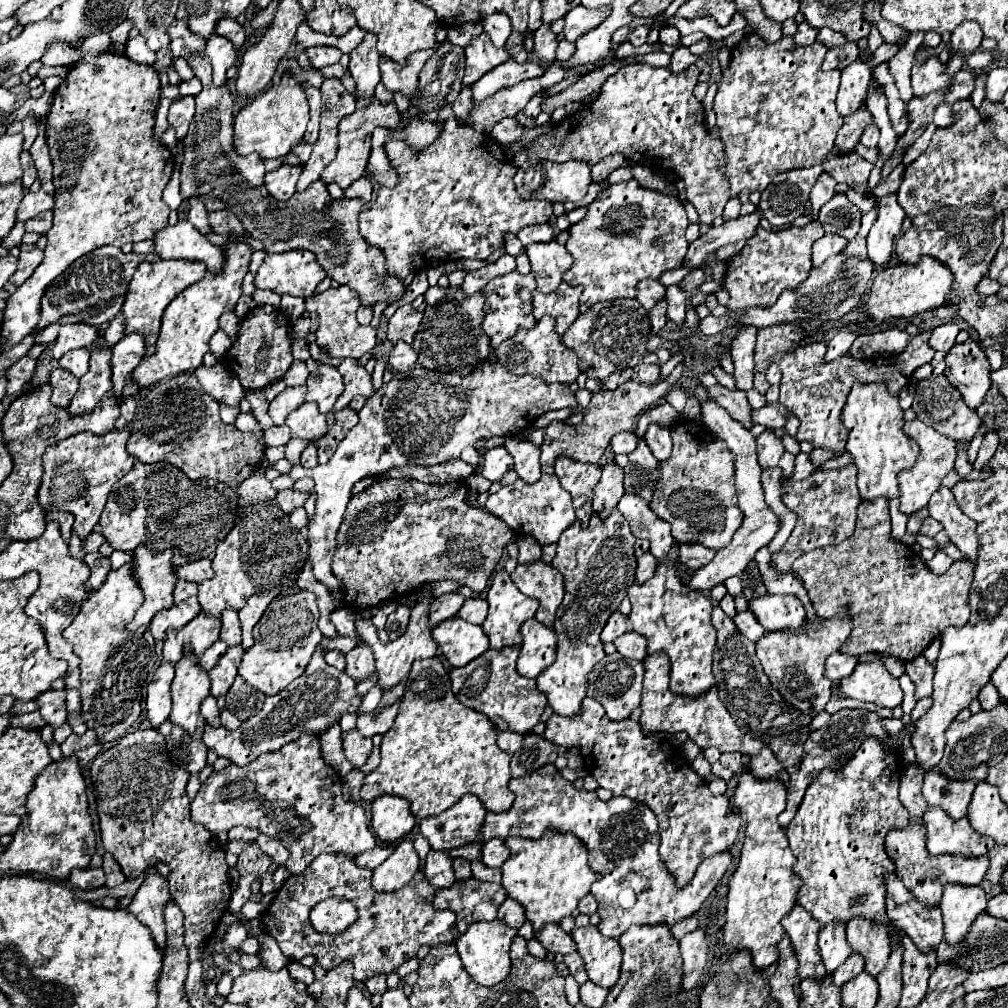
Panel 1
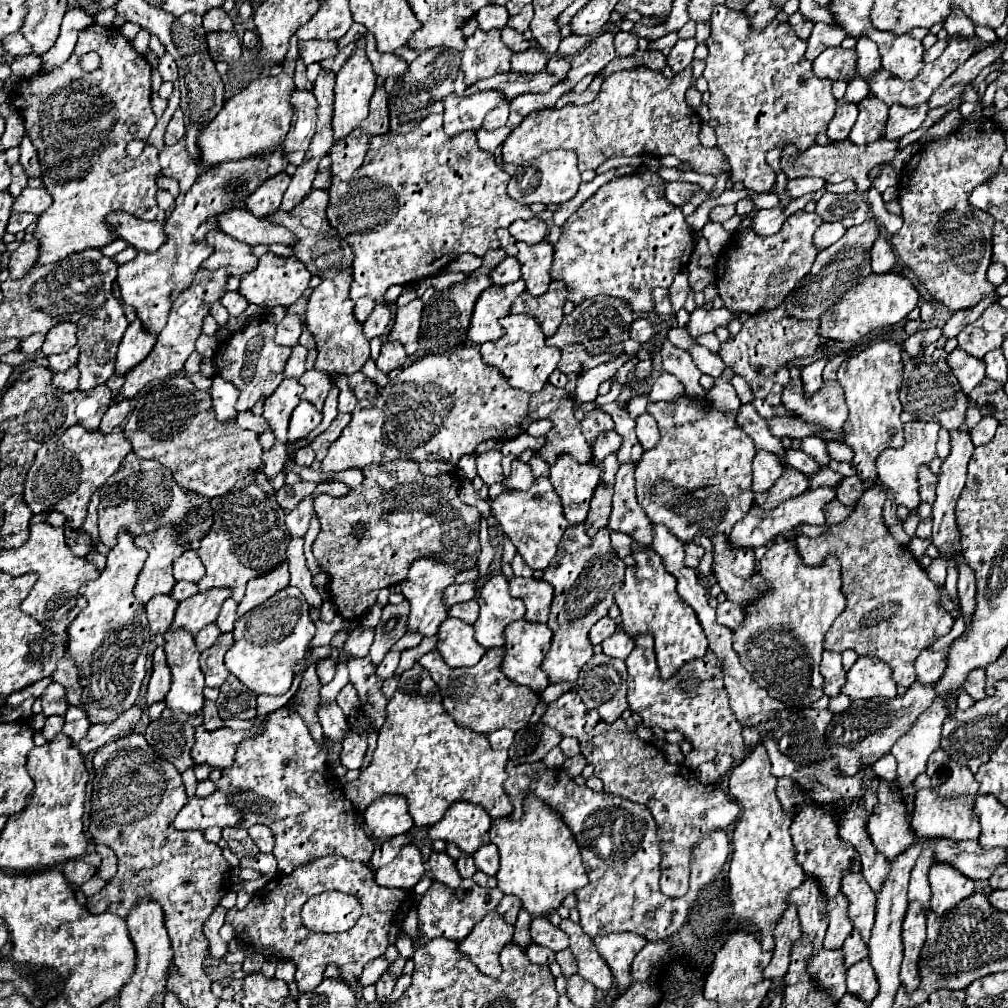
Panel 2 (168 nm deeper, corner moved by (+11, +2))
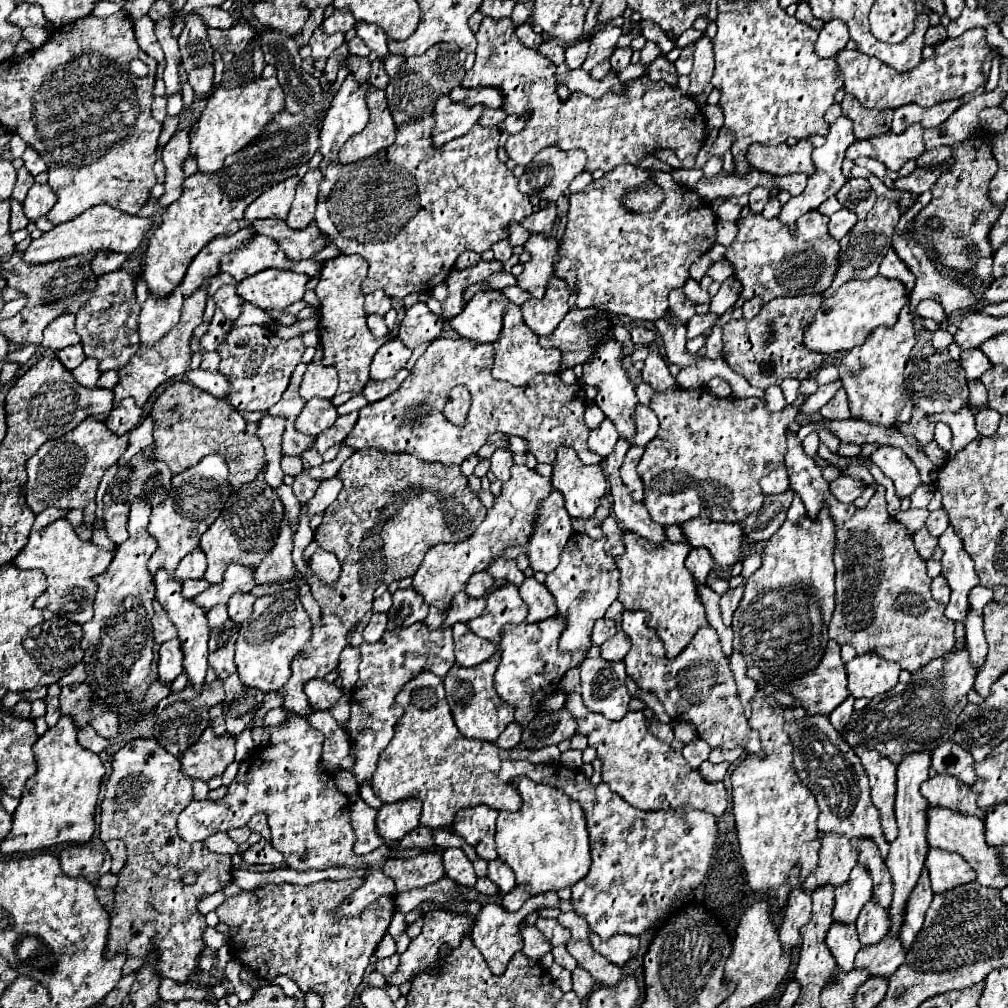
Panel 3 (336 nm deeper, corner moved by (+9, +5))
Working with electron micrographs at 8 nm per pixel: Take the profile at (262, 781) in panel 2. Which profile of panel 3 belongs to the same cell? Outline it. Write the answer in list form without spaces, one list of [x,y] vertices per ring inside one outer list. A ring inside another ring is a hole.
[[[291,716],[287,722],[269,728],[269,732],[271,742],[265,748],[259,748],[251,760],[241,762],[239,774],[223,800],[193,800],[181,812],[177,822],[179,836],[185,842],[205,842],[211,834],[241,828],[251,816],[265,812],[269,816],[273,846],[283,854],[287,864],[313,864],[313,860],[331,860],[331,852],[341,852],[341,864],[365,864],[363,868],[371,870],[365,884],[339,906],[341,916],[357,916],[377,898],[393,896],[393,880],[381,870],[389,846],[381,846],[367,856],[353,854],[355,834],[349,824],[349,800],[337,790],[333,776],[319,768],[323,734],[299,716]]]

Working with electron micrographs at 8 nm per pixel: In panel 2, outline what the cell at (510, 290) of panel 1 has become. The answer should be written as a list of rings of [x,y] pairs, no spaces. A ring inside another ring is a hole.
[[[523,279],[507,285],[491,285],[483,295],[479,295],[475,303],[467,337],[479,345],[485,341],[497,341],[503,335],[499,319],[511,313],[513,301],[523,291],[525,291]]]

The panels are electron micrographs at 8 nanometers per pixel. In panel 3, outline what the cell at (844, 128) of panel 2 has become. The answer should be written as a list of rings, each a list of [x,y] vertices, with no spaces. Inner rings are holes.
[[[841,116],[841,118],[837,118],[837,120],[829,126],[829,134],[825,136],[825,144],[823,144],[821,148],[815,148],[815,150],[813,150],[813,164],[817,166],[817,170],[815,170],[815,174],[809,176],[807,188],[805,188],[799,196],[791,198],[791,200],[783,206],[783,210],[781,210],[781,214],[779,214],[779,220],[781,220],[781,222],[785,222],[785,224],[789,224],[789,226],[795,224],[795,220],[797,220],[801,214],[807,214],[809,210],[817,210],[827,198],[835,196],[837,190],[841,190],[841,186],[847,182],[847,178],[845,178],[843,172],[841,172],[841,162],[843,162],[843,158],[845,158],[845,150],[851,146],[853,140],[855,140],[855,136],[853,136],[853,122],[851,122],[849,118]]]

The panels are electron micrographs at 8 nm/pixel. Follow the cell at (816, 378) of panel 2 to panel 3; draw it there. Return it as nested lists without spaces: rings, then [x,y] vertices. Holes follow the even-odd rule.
[[[671,386],[665,392],[655,392],[649,406],[659,418],[659,432],[645,446],[645,454],[637,466],[639,476],[645,482],[643,504],[651,518],[661,526],[683,524],[697,516],[711,518],[715,522],[743,522],[751,512],[757,512],[765,498],[759,480],[783,464],[787,452],[785,434],[805,400],[807,396],[799,396],[795,404],[785,410],[771,412],[759,398],[717,398],[709,394],[707,388],[683,390],[679,386]]]

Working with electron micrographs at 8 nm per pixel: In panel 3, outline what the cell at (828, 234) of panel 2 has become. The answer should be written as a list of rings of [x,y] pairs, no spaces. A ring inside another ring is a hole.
[[[839,210],[831,216],[829,220],[829,234],[833,234],[835,240],[841,240],[857,222],[857,214],[853,214],[851,210]]]

